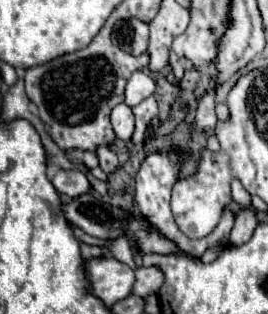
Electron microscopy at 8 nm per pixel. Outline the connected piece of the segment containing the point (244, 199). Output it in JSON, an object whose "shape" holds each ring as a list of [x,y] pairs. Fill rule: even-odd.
{"shape":[[[231,181],[231,195],[241,207],[251,207],[251,197],[245,191],[245,187],[241,185],[241,181]]]}

